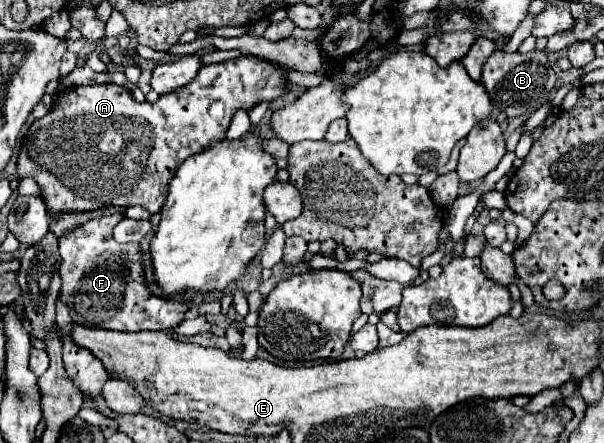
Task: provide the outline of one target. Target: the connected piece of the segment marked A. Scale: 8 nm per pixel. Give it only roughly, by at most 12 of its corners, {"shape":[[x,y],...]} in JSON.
{"shape":[[240,56],[136,102],[60,90],[18,154],[50,216],[166,202],[286,70]]}

